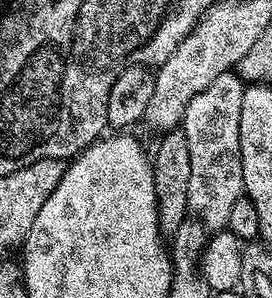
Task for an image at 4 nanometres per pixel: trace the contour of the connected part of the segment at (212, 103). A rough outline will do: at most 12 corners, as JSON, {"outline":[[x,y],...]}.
{"outline":[[238,74],[183,114],[188,209],[208,232],[243,199]]}

